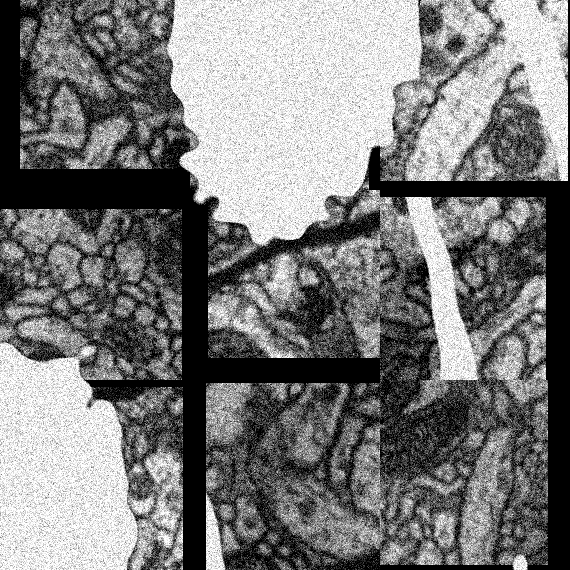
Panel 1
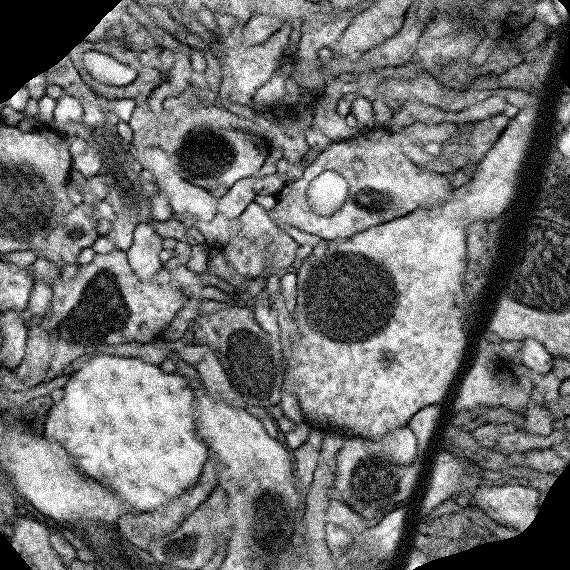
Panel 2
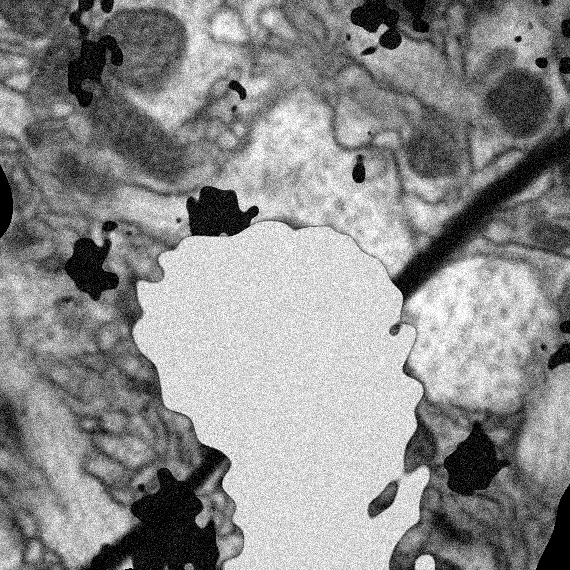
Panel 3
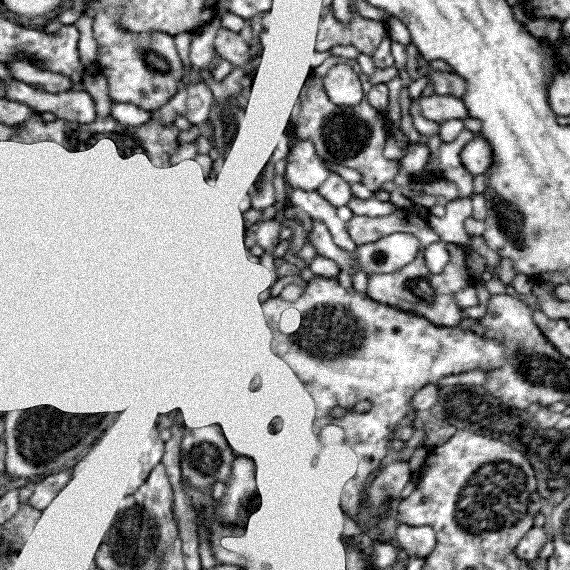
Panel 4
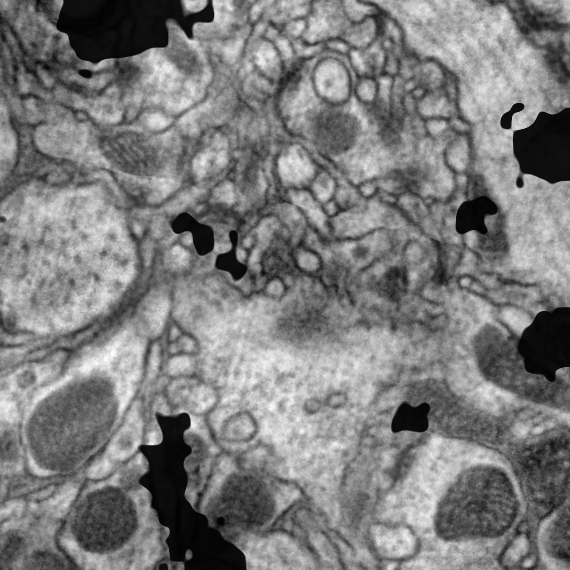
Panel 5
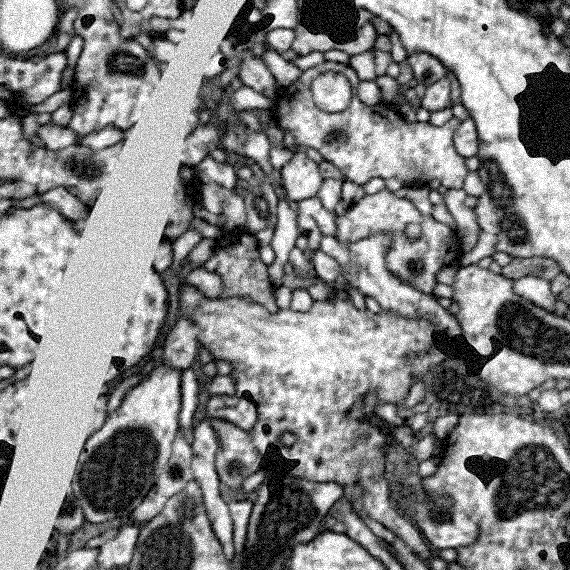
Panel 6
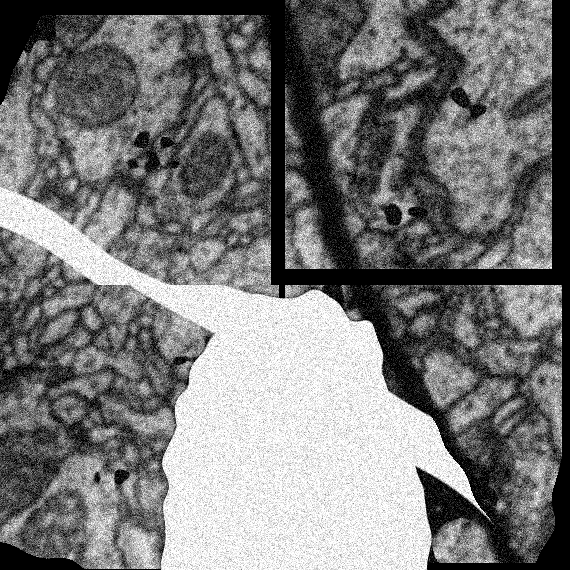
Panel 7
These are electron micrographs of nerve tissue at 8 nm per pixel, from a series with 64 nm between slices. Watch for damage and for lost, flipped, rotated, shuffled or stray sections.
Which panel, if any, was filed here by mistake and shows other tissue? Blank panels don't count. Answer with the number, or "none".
7

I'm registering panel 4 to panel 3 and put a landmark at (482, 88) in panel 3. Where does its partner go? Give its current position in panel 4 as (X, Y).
(165, 537)

